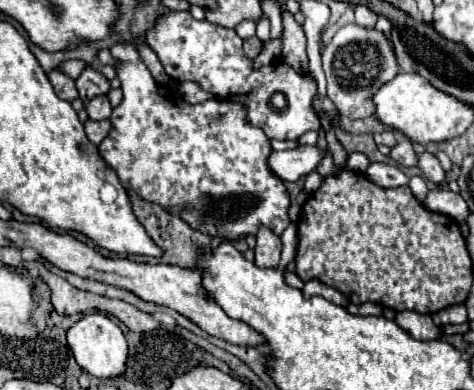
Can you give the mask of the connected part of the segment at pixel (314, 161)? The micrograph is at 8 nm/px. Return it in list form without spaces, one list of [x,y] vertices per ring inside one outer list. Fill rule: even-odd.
[[[300,146],[296,150],[272,152],[268,162],[276,176],[286,182],[296,182],[314,172],[316,166],[322,162],[324,154],[326,150],[320,150],[318,146]]]

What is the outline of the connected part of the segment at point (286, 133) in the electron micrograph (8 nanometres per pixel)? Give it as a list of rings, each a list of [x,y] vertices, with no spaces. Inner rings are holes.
[[[170,12],[158,20],[154,30],[148,32],[148,44],[158,54],[170,78],[198,82],[216,98],[248,106],[248,122],[262,128],[268,138],[298,140],[308,130],[320,130],[320,120],[312,110],[312,98],[316,94],[314,78],[310,74],[294,72],[282,60],[252,70],[252,60],[244,56],[242,38],[238,38],[234,30],[210,24],[208,20],[194,20],[190,12]],[[276,92],[286,96],[286,108],[280,112],[270,104],[270,98]]]

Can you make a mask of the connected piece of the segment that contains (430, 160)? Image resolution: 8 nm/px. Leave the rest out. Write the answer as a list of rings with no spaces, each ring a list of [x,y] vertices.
[[[428,152],[422,154],[422,156],[418,156],[418,168],[424,172],[424,176],[426,176],[430,182],[438,184],[440,188],[446,186],[446,174],[444,174],[440,162],[436,160],[436,156],[432,156],[432,154],[428,154]]]

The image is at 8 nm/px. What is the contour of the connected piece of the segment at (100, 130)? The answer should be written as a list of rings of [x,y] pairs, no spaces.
[[[86,120],[84,122],[84,130],[86,130],[86,136],[88,136],[88,140],[92,142],[92,144],[100,144],[102,140],[104,140],[104,136],[110,132],[110,122],[108,120],[100,120],[100,122],[96,122],[96,120]]]

